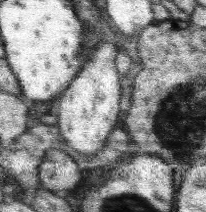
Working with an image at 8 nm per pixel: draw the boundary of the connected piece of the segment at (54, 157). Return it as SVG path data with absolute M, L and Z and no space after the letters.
M54 148L46 151L38 170L39 187L54 193L67 194L82 178L74 158L65 151Z

